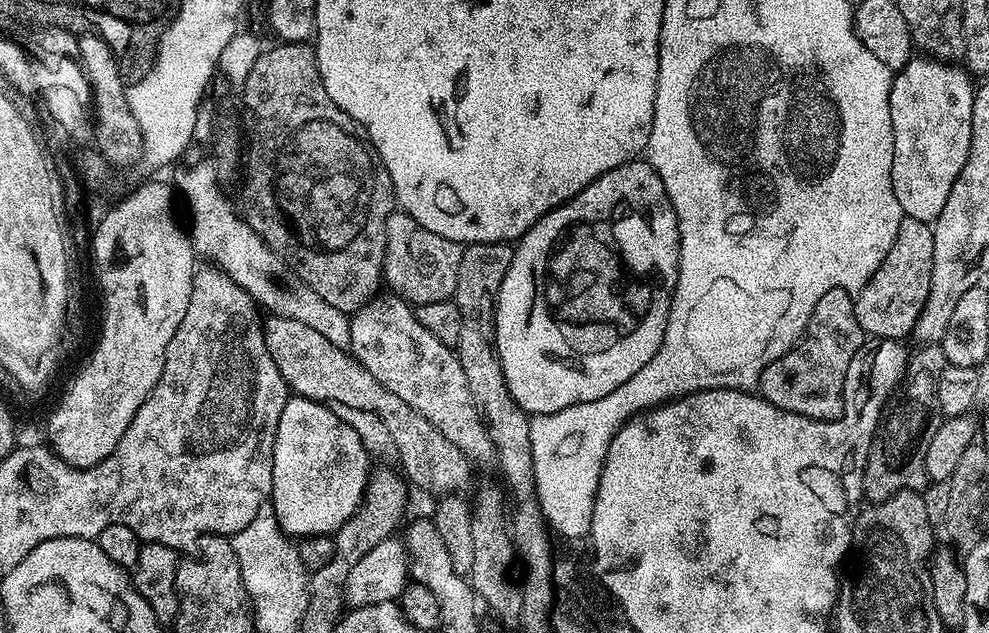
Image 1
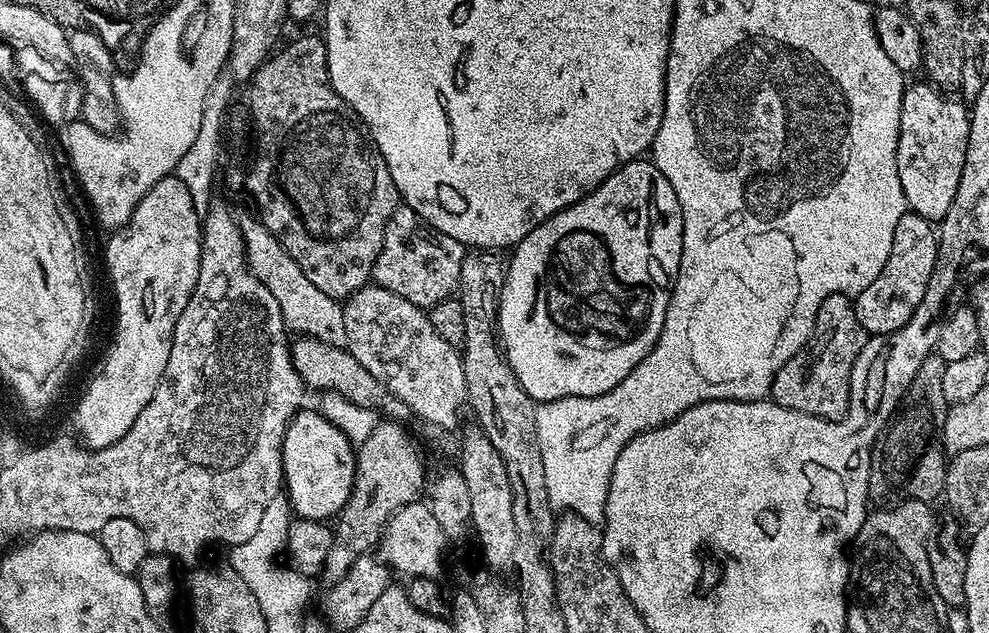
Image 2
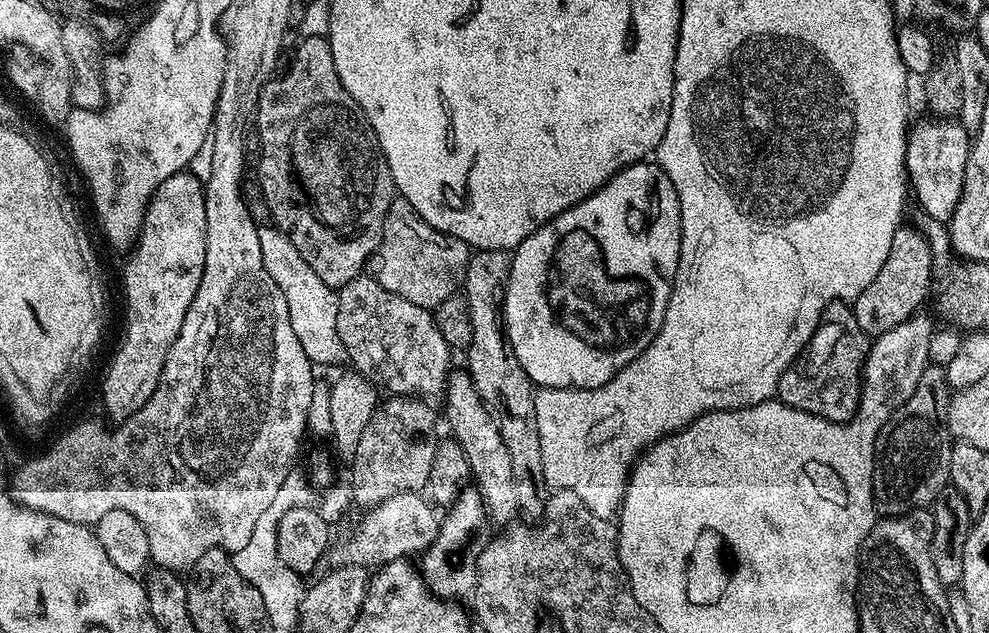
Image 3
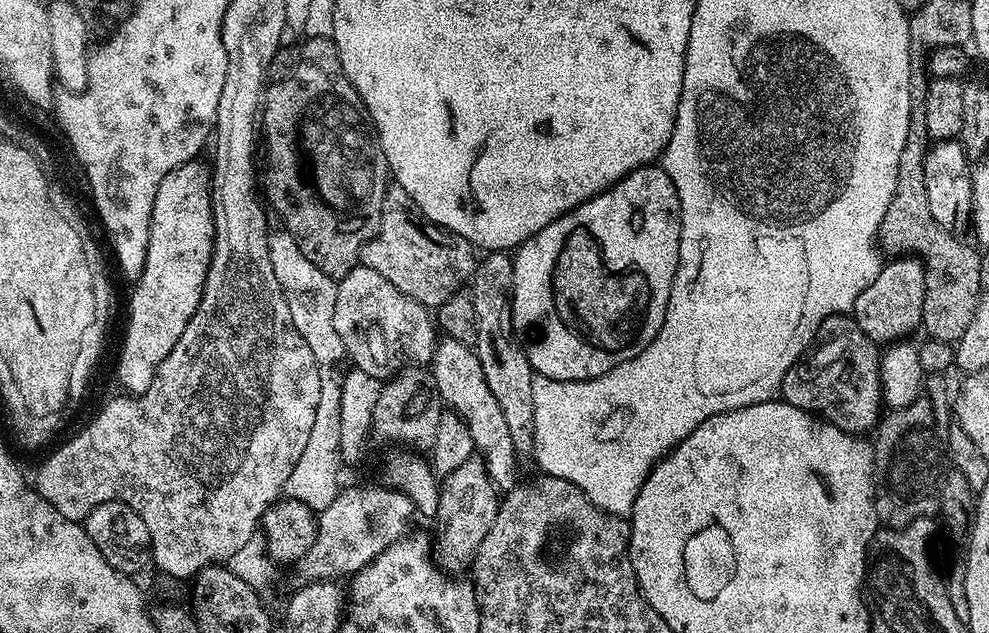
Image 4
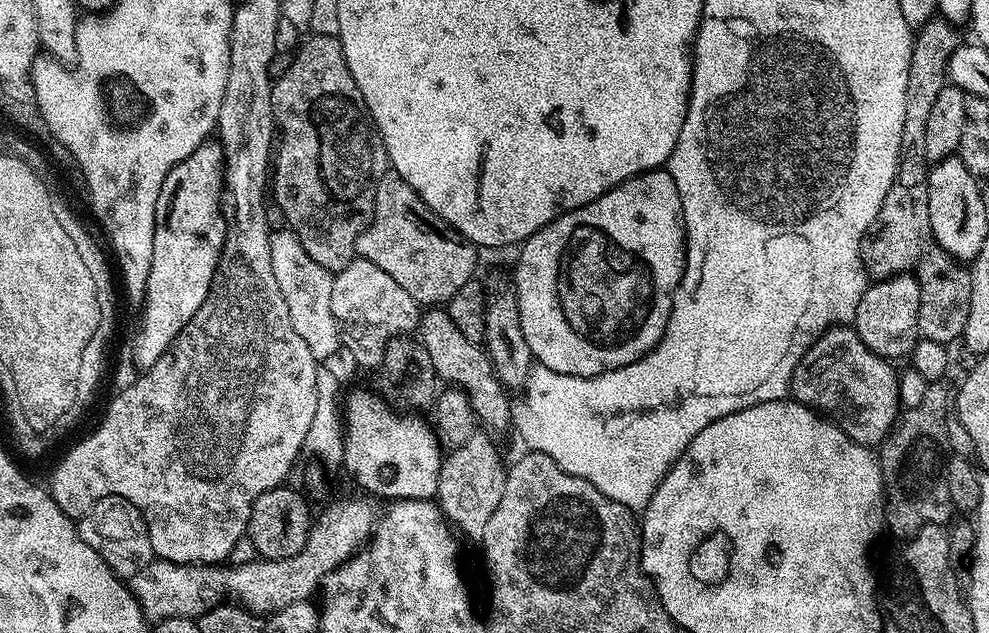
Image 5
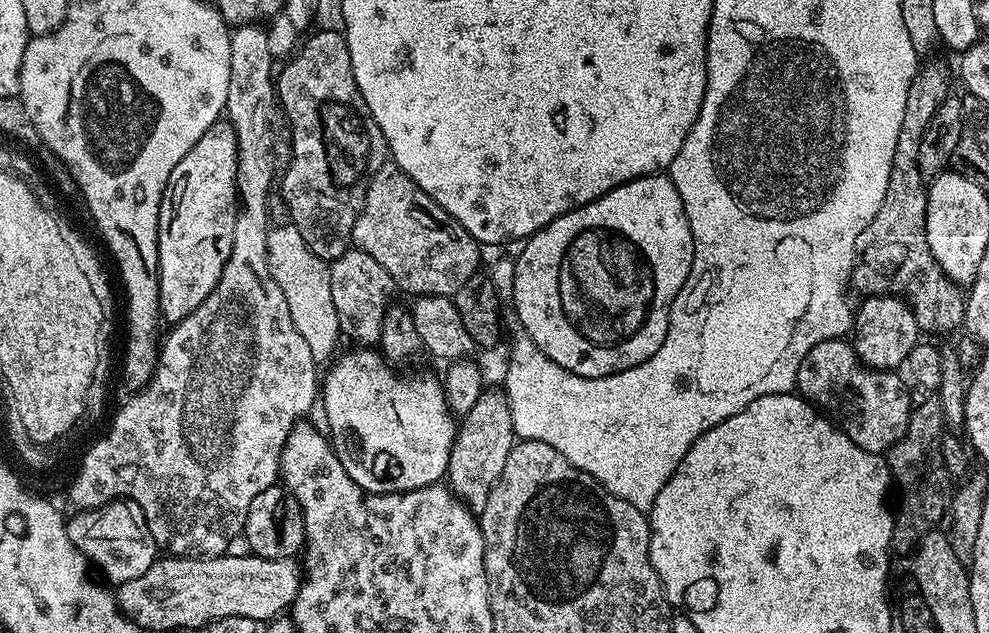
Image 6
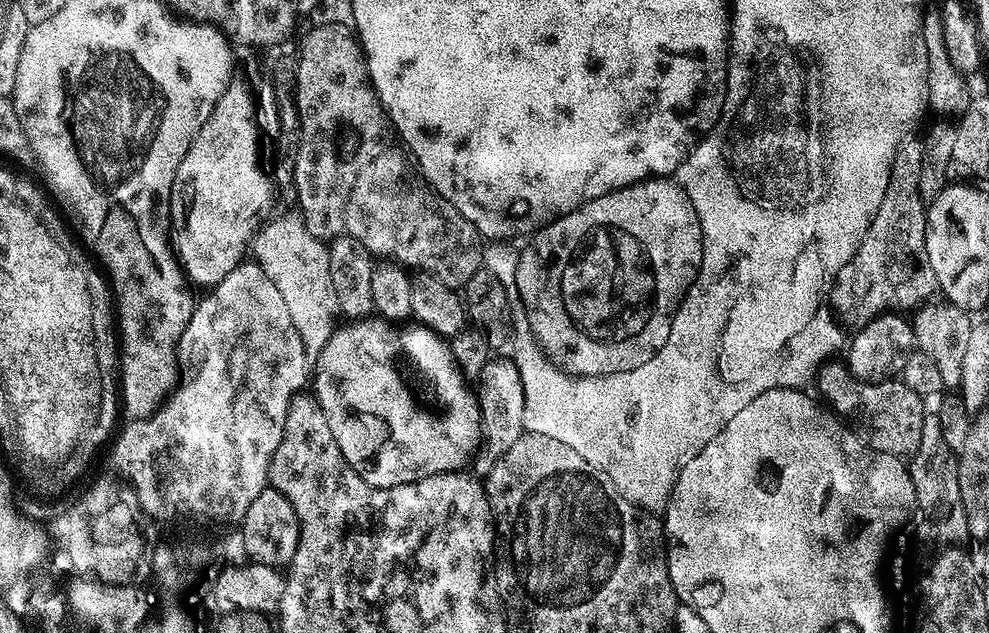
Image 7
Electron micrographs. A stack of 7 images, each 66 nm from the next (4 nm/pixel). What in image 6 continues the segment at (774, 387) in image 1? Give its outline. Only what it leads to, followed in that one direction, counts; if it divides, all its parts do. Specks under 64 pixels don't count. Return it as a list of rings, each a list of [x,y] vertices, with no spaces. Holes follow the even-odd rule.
[[[847,339],[823,340],[802,358],[796,375],[795,391],[802,394],[804,399],[817,409],[827,413],[855,444],[862,446],[862,450],[884,454],[906,434],[914,407],[914,400],[908,397],[909,385],[903,379],[900,381],[896,375],[897,373],[892,370],[865,368],[858,358],[855,347]]]

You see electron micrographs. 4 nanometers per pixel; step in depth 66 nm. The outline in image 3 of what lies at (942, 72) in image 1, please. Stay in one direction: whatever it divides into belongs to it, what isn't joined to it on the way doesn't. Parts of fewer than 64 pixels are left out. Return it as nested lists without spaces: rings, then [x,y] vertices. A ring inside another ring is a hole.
[[[928,118],[925,124],[913,123],[906,133],[904,145],[904,166],[906,180],[916,191],[916,200],[921,204],[923,215],[934,216],[938,220],[951,221],[954,210],[958,206],[958,198],[962,198],[962,182],[966,178],[966,158],[970,147],[970,134],[958,122],[948,118]]]

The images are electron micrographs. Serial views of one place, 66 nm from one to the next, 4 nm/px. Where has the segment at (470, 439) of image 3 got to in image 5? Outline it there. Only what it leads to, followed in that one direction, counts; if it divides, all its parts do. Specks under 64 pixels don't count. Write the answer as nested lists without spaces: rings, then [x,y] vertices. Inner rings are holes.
[[[442,308],[429,309],[421,317],[418,336],[428,351],[437,377],[441,381],[446,380],[444,382],[449,385],[462,388],[469,395],[475,419],[494,434],[504,431],[507,426],[509,428],[512,422],[512,402],[509,402],[507,391],[495,377],[485,349],[480,344],[470,342]]]

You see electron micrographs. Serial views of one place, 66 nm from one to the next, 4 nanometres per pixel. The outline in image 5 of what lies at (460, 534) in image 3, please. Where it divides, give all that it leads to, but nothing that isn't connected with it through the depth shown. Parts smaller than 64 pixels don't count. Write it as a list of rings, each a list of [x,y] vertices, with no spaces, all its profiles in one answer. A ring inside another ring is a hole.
[[[476,430],[462,447],[447,453],[439,472],[439,488],[436,495],[437,504],[440,505],[449,523],[459,533],[462,531],[466,535],[476,536],[476,538],[483,535],[486,524],[491,515],[494,514],[494,510],[498,508],[498,503],[502,500],[502,492],[505,490],[507,469],[505,464],[502,464],[500,452],[491,439],[493,437],[487,431]]]

